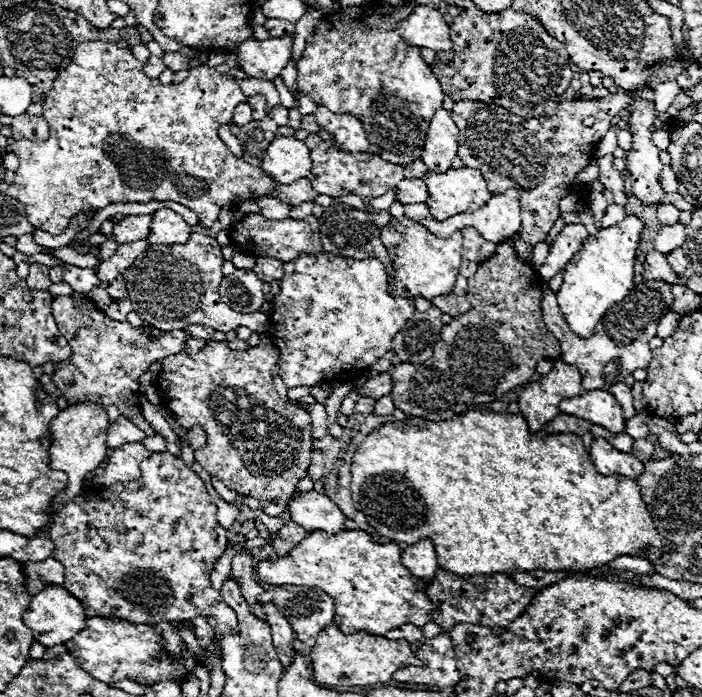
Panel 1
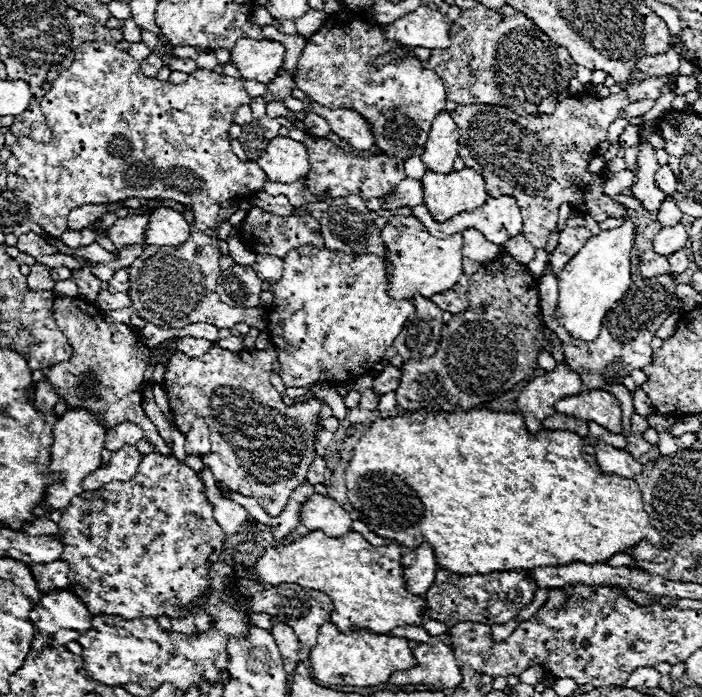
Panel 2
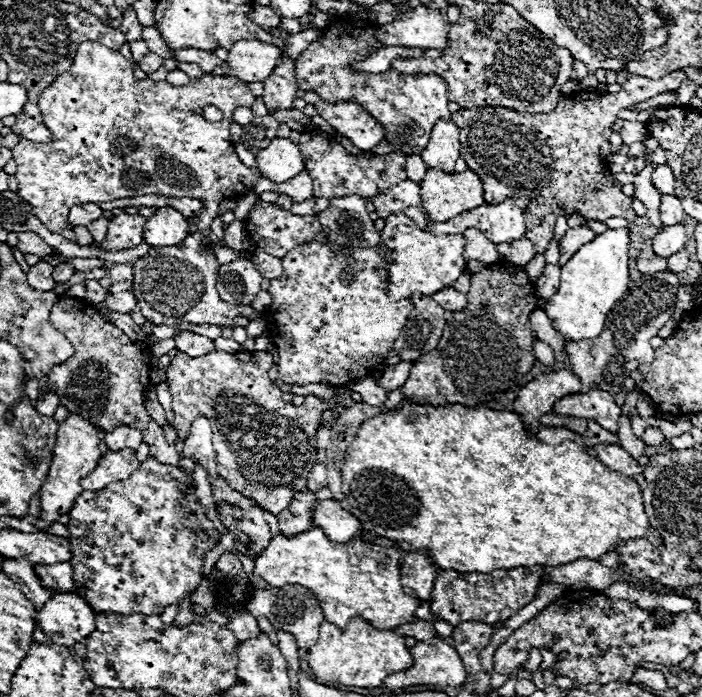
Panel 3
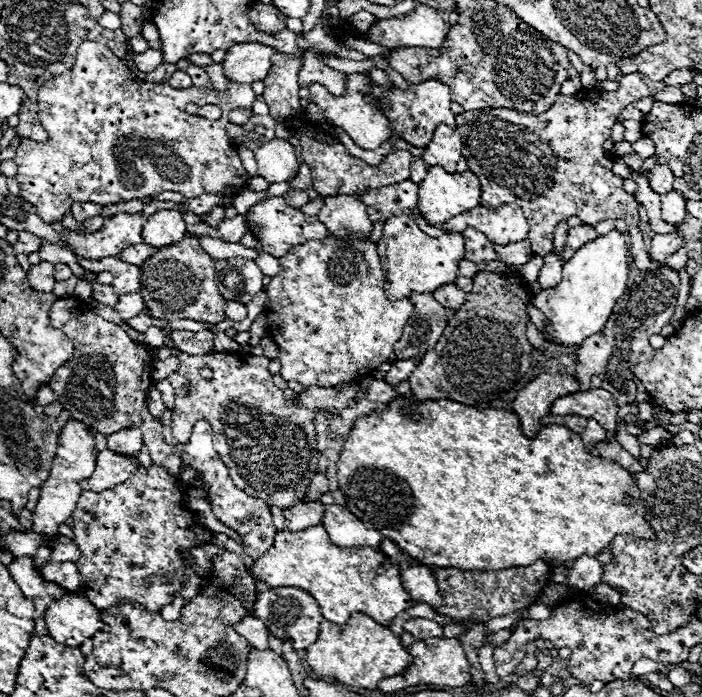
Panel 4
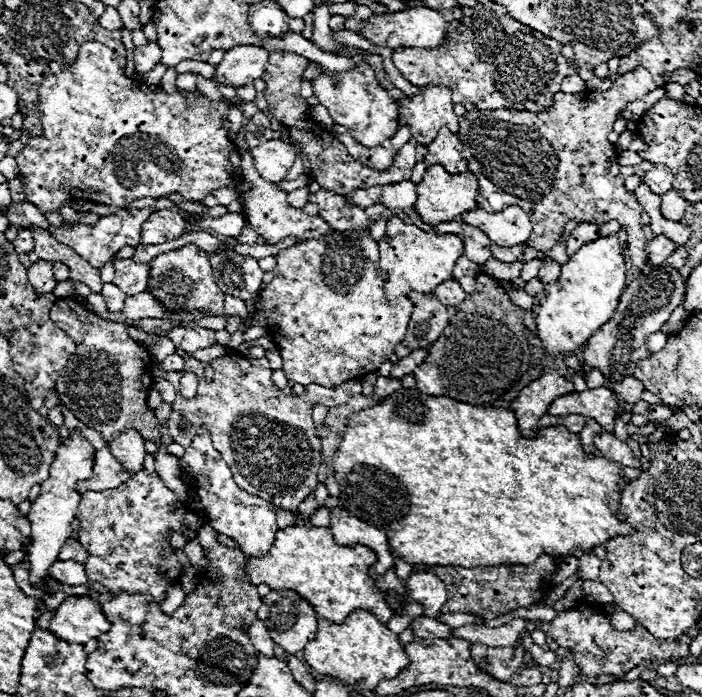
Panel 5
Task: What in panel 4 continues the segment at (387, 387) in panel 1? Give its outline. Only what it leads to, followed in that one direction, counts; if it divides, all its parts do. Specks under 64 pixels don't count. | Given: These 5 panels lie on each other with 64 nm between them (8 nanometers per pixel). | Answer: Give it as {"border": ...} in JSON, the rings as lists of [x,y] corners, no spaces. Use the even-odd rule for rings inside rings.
{"border":[[[420,358],[396,360],[396,362],[392,364],[392,368],[388,370],[388,374],[384,376],[384,380],[386,380],[388,384],[398,384],[398,382],[406,380],[406,378],[414,372],[414,368],[416,368],[416,364],[418,364],[418,362],[420,362]]]}

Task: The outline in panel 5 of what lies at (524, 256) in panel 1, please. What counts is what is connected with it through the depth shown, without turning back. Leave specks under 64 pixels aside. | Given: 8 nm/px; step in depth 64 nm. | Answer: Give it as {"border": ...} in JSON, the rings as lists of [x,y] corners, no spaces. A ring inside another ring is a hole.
{"border":[[[492,244],[490,252],[492,252],[492,258],[494,258],[494,260],[500,260],[500,262],[516,262],[516,260],[522,256],[522,246],[502,248],[502,246]]]}

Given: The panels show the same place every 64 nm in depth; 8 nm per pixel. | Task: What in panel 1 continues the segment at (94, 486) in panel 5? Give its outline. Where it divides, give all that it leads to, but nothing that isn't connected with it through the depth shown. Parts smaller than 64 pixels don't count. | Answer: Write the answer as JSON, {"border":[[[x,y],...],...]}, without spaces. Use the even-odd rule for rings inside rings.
{"border":[[[124,444],[110,452],[106,470],[90,478],[90,486],[110,486],[114,482],[130,482],[140,478],[140,462],[152,452],[144,450],[142,444]]]}

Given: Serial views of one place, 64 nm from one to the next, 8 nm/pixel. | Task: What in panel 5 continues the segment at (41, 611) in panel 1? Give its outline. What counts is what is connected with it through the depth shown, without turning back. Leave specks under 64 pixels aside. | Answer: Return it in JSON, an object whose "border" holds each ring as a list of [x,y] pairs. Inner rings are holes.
{"border":[[[70,596],[56,608],[48,630],[52,630],[58,638],[66,642],[86,644],[88,640],[106,634],[110,626],[112,624],[108,622],[108,618],[104,618],[102,606],[98,602],[92,602],[90,596]]]}

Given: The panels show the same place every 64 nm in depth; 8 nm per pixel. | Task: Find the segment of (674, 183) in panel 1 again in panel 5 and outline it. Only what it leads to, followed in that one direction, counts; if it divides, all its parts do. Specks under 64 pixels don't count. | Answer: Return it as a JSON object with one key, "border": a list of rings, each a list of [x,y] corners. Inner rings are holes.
{"border":[[[654,166],[650,172],[642,176],[642,182],[654,192],[654,194],[666,194],[672,190],[672,172],[666,166]]]}

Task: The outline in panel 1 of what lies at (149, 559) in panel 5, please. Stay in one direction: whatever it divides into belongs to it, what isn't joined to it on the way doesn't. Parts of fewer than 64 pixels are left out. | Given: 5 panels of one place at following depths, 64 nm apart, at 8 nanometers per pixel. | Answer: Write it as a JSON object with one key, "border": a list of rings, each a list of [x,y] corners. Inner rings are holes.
{"border":[[[154,452],[142,462],[140,470],[142,476],[136,482],[86,488],[54,516],[50,540],[56,546],[54,558],[64,562],[64,588],[84,604],[88,618],[100,616],[136,624],[158,624],[160,620],[178,622],[206,616],[218,634],[236,634],[238,618],[234,610],[210,584],[210,572],[228,548],[228,532],[216,520],[216,504],[212,504],[204,482],[170,452]]]}

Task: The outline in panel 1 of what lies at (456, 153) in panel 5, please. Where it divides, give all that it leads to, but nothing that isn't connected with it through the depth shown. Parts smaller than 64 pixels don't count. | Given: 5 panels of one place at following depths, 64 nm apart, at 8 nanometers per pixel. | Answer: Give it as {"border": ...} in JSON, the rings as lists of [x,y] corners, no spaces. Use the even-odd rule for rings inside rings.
{"border":[[[438,108],[430,120],[430,130],[424,144],[422,162],[430,172],[444,172],[452,168],[458,150],[458,126],[448,110]]]}

